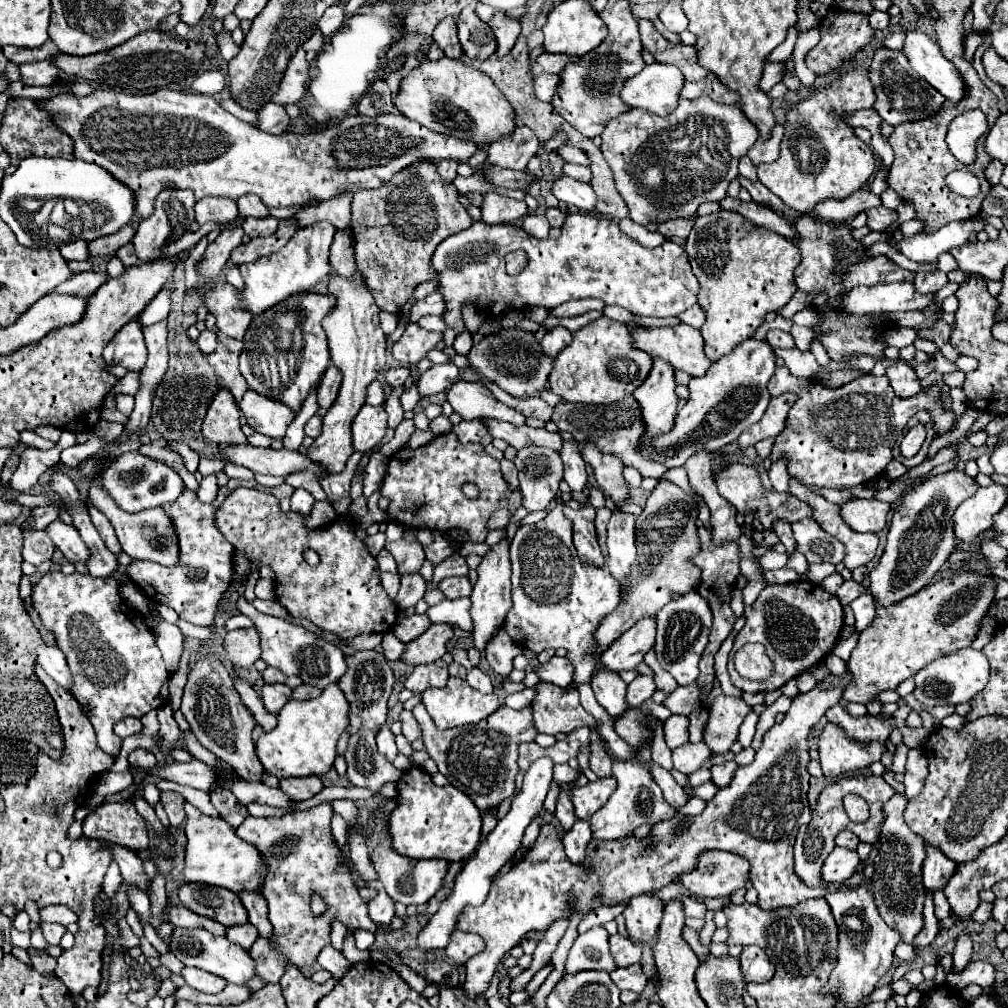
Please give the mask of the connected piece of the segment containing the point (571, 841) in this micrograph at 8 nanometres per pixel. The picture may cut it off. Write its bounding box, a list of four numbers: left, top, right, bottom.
[563,819,591,865]

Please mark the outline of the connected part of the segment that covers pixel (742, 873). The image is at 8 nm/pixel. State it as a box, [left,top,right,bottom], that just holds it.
[681,849,749,897]

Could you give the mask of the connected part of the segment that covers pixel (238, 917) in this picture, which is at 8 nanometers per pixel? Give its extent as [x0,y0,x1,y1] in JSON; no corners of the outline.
[179,883,247,927]

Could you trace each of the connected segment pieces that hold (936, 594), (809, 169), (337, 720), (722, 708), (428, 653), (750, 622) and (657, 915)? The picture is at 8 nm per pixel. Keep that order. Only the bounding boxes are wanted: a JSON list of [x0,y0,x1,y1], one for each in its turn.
[[842,571,995,703],[757,65,877,213],[255,683,349,779],[703,695,751,753],[397,625,453,665],[729,583,843,693],[623,895,663,945]]

